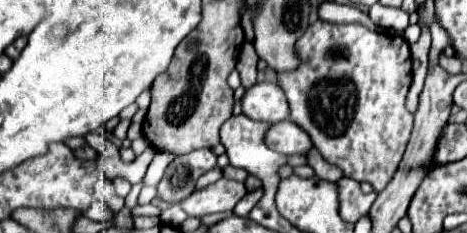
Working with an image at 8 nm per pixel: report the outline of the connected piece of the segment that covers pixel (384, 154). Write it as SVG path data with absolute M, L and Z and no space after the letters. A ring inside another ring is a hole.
M315 21L313 25L307 27L305 35L297 41L297 53L301 55L301 65L297 67L295 73L287 75L285 77L285 95L287 95L287 101L289 101L289 109L291 109L291 121L297 123L299 127L303 127L303 131L311 137L313 141L313 147L333 165L341 167L343 173L355 181L367 181L373 185L373 191L375 193L381 193L389 179L393 177L393 173L397 171L397 165L405 153L405 147L407 147L407 141L409 141L409 135L411 135L411 129L413 129L413 115L405 109L405 97L407 97L407 91L409 91L409 85L411 85L411 49L409 49L409 43L405 41L403 35L397 35L397 33L381 33L381 31L371 31L367 29L365 25L361 23L349 23L349 25L333 25L333 23L325 23L325 21Z

